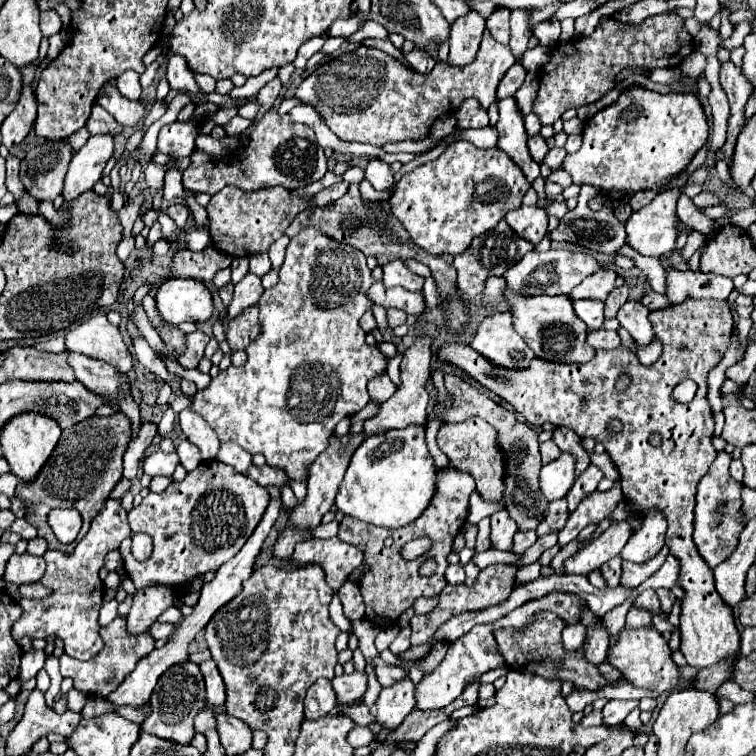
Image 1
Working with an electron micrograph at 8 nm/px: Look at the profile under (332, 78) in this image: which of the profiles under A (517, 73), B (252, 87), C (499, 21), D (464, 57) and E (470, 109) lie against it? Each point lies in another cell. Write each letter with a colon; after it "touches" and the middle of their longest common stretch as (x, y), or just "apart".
A: touches (501, 79)
B: apart
C: touches (494, 38)
D: touches (474, 58)
E: touches (476, 99)

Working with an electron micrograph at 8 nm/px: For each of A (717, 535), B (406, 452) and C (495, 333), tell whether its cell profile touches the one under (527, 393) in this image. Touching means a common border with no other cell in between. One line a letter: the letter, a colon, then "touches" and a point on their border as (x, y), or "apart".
A: touches (693, 516)
B: apart
C: touches (499, 366)

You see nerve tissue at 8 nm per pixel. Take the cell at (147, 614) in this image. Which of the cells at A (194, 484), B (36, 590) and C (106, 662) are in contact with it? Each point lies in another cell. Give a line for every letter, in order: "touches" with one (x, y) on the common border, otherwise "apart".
A: touches (159, 586)
B: apart
C: touches (132, 634)

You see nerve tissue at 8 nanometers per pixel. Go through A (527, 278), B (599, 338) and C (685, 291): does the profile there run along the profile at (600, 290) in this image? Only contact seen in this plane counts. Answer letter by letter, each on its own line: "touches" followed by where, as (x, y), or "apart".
A: touches (583, 279)
B: apart
C: apart

